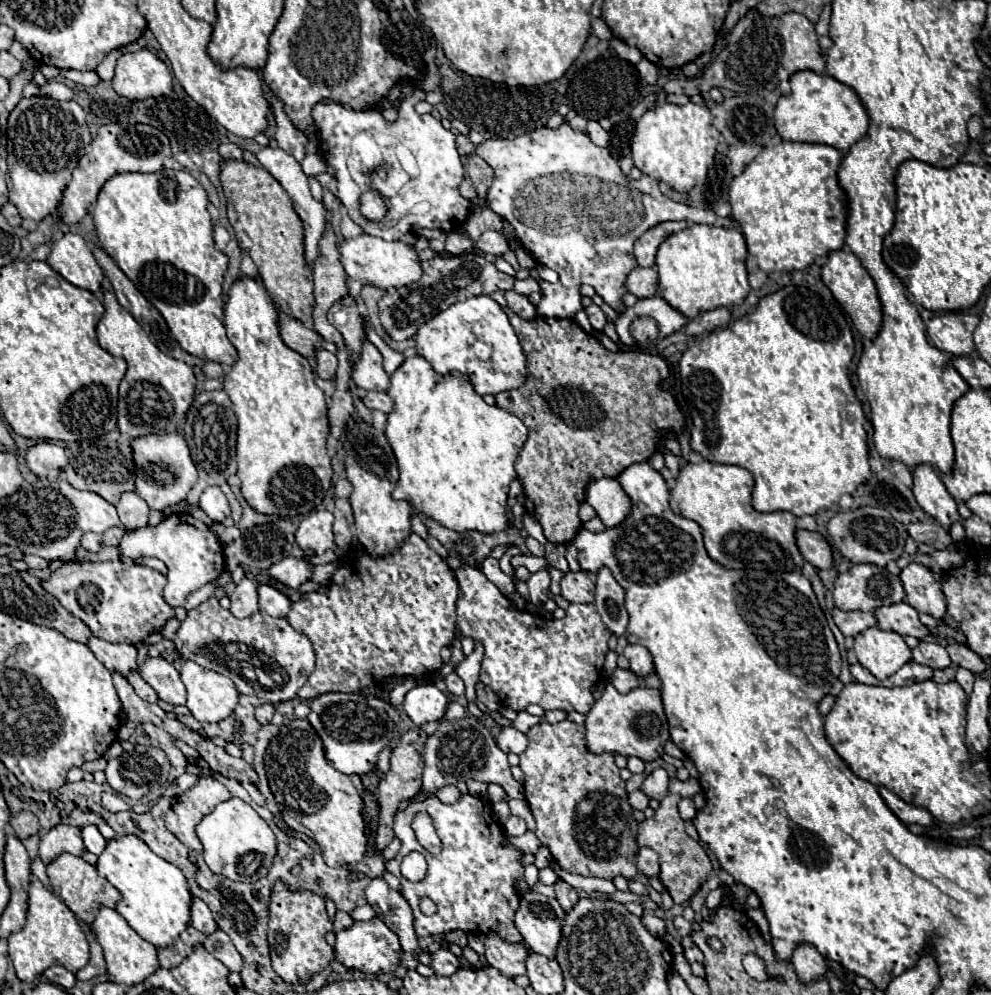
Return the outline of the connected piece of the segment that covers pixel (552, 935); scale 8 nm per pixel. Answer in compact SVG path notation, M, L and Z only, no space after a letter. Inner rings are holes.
M529 890L521 896L513 922L533 952L555 958L557 944L561 940L563 918L565 912L555 898L547 898Z

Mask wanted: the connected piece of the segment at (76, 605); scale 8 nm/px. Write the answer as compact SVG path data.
M121 560L115 562L65 562L61 568L51 572L51 578L41 582L47 592L55 594L55 598L73 614L79 616L93 632L93 636L107 640L107 642L119 642L119 644L139 644L149 634L159 632L169 618L175 616L173 608L163 598L163 588L167 584L167 578L147 566L135 566L125 564Z

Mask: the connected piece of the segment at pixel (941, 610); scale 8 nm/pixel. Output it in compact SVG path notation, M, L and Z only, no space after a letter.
M909 564L901 572L901 580L903 580L905 592L907 592L907 602L915 610L927 612L935 618L945 616L945 612L947 612L945 596L929 568L925 568L921 564Z

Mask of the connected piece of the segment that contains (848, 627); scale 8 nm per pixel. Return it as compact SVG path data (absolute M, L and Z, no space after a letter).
M839 608L833 610L833 620L837 628L843 632L843 636L857 636L863 630L877 624L877 618L873 612L843 612Z

